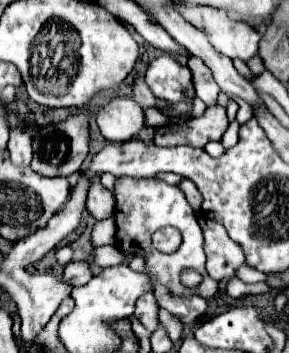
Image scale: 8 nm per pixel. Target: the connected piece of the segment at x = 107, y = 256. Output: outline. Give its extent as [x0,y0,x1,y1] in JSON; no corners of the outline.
[93,246,125,268]

